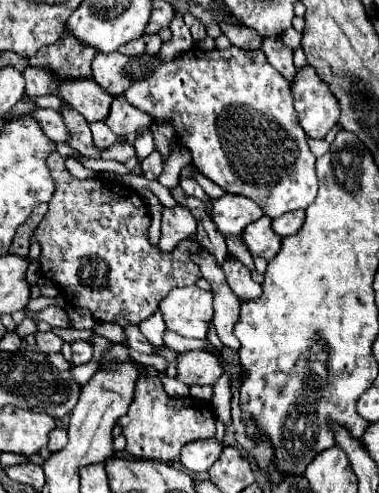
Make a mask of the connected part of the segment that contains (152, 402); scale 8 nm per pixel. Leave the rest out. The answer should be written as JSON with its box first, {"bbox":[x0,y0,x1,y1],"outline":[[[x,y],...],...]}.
{"bbox":[119,377,215,461],"outline":[[[149,377],[139,379],[133,403],[129,407],[129,413],[119,419],[119,425],[123,425],[123,435],[127,439],[125,451],[135,459],[175,461],[175,459],[179,459],[179,451],[185,443],[195,441],[195,439],[209,439],[209,437],[215,435],[215,421],[213,421],[213,407],[211,405],[207,405],[205,401],[197,401],[197,399],[193,399],[193,403],[189,403],[187,399],[169,397],[165,393],[161,381],[159,379],[149,379]]]}

